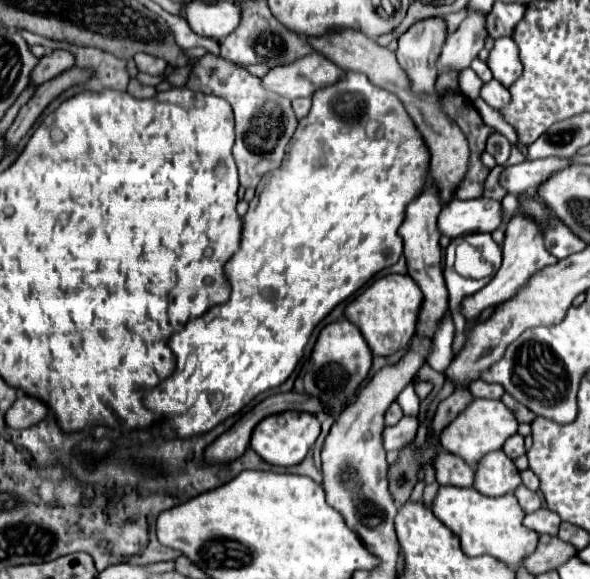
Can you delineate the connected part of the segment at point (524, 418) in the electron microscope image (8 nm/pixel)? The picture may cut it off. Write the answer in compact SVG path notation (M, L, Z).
M505 394L503 398L501 398L501 402L515 414L515 418L517 418L517 422L527 422L527 424L531 424L533 420L535 420L535 414L529 410L529 408L525 408L523 404L519 404L515 398L511 400L511 396L509 394Z

